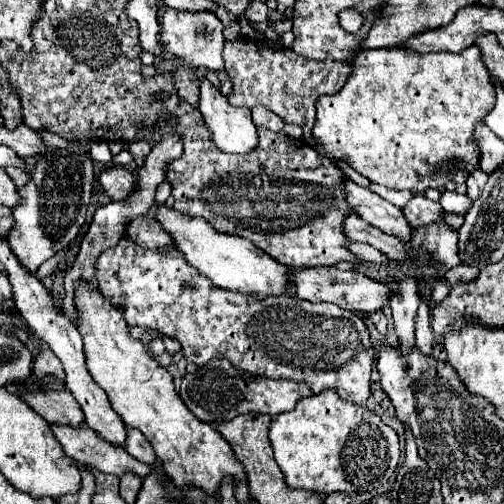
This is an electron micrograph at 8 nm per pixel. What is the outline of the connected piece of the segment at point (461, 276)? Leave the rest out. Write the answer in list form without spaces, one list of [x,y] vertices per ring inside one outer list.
[[[457,265],[457,267],[453,267],[453,269],[445,275],[445,279],[447,279],[447,283],[473,281],[477,275],[479,275],[479,269],[477,269],[477,267],[473,267],[473,265]]]

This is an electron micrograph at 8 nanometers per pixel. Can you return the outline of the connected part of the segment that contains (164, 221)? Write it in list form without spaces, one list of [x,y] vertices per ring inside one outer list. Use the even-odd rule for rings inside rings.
[[[155,203],[157,223],[169,231],[175,247],[185,255],[187,263],[193,265],[199,273],[203,273],[209,281],[213,281],[221,289],[231,289],[239,293],[255,293],[257,297],[267,295],[283,295],[289,285],[289,267],[277,263],[269,255],[265,255],[259,247],[249,243],[245,237],[219,233],[201,217],[187,217],[167,207],[165,203]]]

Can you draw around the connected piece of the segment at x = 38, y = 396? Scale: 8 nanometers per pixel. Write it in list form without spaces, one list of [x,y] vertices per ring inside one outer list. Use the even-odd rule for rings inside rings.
[[[23,389],[23,401],[31,405],[33,411],[37,411],[49,423],[61,423],[71,427],[81,427],[85,423],[81,407],[77,405],[69,389],[47,389],[47,391]]]

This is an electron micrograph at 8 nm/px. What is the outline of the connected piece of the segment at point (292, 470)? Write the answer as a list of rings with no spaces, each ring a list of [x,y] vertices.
[[[325,389],[319,395],[305,397],[297,403],[293,411],[277,415],[277,419],[271,423],[269,439],[275,451],[275,461],[281,467],[289,487],[307,489],[321,495],[329,495],[333,491],[341,491],[341,493],[373,491],[393,475],[399,463],[397,433],[389,425],[385,425],[379,415],[341,399],[333,389]]]

